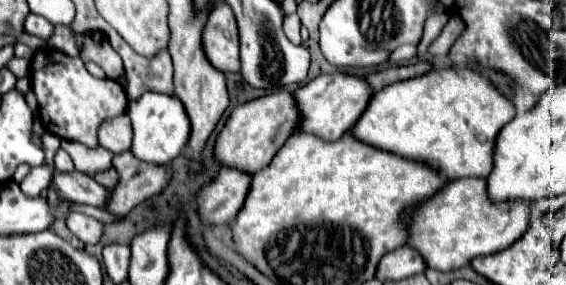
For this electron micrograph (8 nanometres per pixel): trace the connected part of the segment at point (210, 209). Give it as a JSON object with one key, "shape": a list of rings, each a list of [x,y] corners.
{"shape":[[[222,167],[216,181],[206,185],[198,193],[198,205],[200,205],[200,217],[210,223],[228,223],[238,215],[238,211],[244,205],[244,199],[250,191],[252,175]]]}

